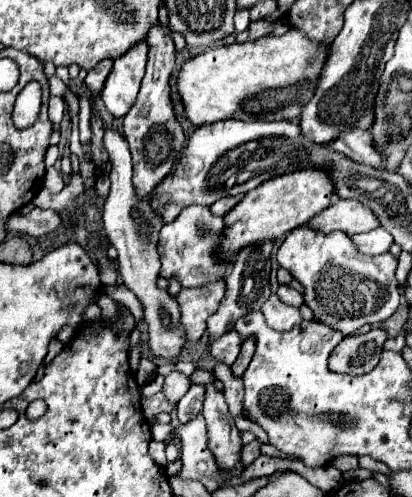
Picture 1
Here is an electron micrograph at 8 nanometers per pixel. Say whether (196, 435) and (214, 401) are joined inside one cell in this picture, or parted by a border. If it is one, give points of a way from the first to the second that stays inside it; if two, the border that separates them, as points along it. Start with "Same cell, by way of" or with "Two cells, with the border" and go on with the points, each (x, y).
Two cells, with the border (201, 414), (205, 418), (207, 424), (207, 435), (210, 450), (214, 453), (217, 465), (219, 467)

